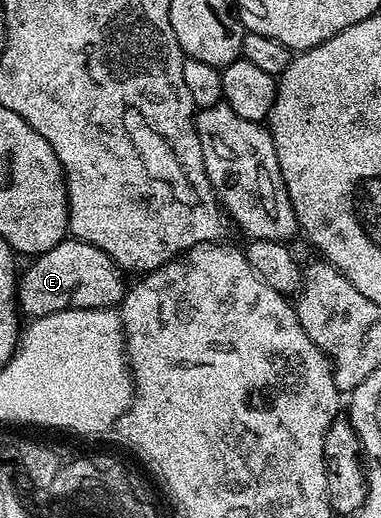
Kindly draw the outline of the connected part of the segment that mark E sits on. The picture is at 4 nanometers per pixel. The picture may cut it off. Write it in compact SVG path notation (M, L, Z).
M67 237L55 249L36 256L26 271L22 270L17 285L17 301L22 316L29 315L30 320L51 313L59 313L74 307L75 309L116 308L125 297L126 276L120 265L103 249L91 245L82 239Z

